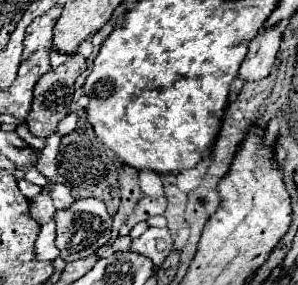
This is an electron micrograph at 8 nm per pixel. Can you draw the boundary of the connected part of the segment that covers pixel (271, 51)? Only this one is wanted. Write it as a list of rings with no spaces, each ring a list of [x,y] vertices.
[[[280,27],[262,29],[250,41],[246,59],[242,61],[242,67],[238,69],[238,79],[242,83],[250,83],[250,81],[258,81],[258,79],[270,75],[270,67],[274,65],[280,41],[282,41],[282,29]]]

